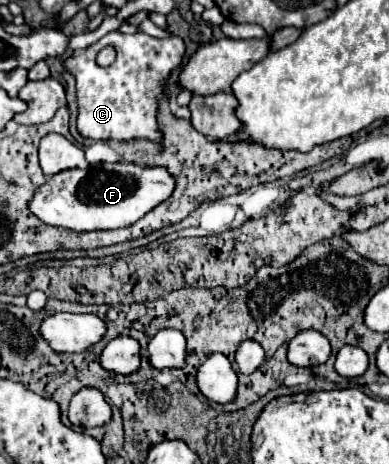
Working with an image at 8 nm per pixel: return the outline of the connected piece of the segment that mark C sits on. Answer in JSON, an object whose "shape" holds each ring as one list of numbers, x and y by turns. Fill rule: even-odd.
{"shape":[[108,33,88,49,74,53,72,57,66,59,64,71,72,73,76,77,76,95,78,95,78,133,86,139,96,139,96,141,132,141,132,139,148,139,154,143,162,143,164,135,158,127,158,99,166,91,166,81,170,73,182,65,186,53,186,45,180,37,166,37,166,39,156,39,146,33,134,33,134,35,124,35,124,33],[114,45,118,57,110,67,100,67,96,63,96,53,106,47]]}

